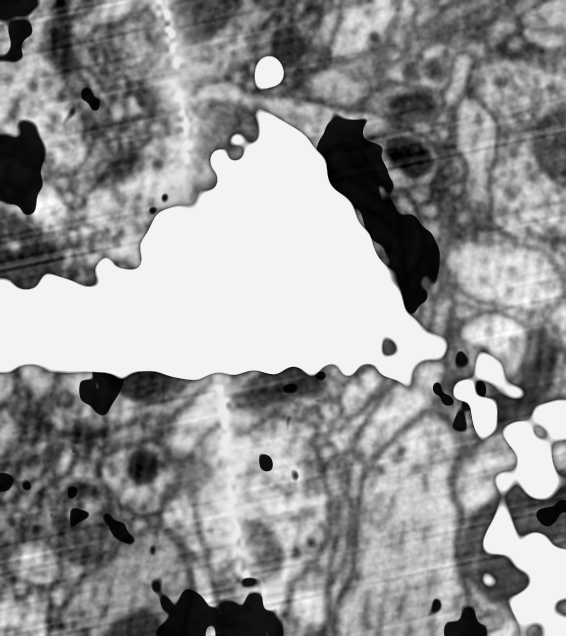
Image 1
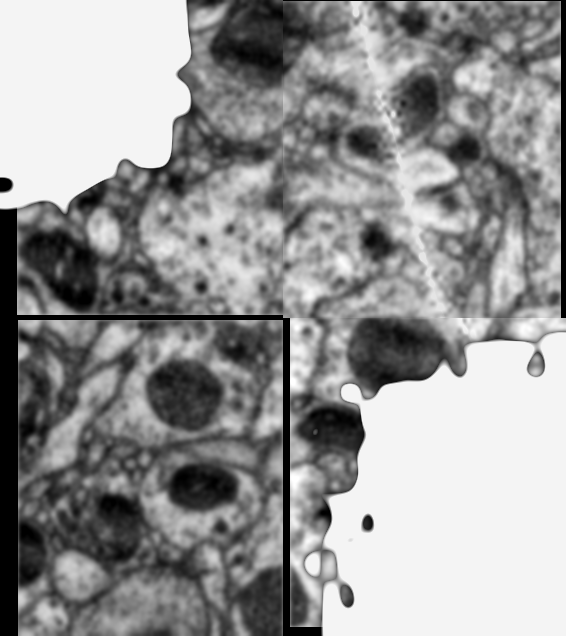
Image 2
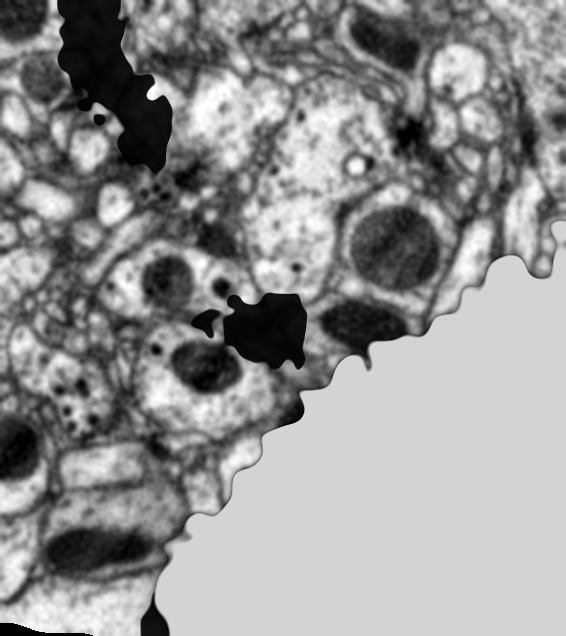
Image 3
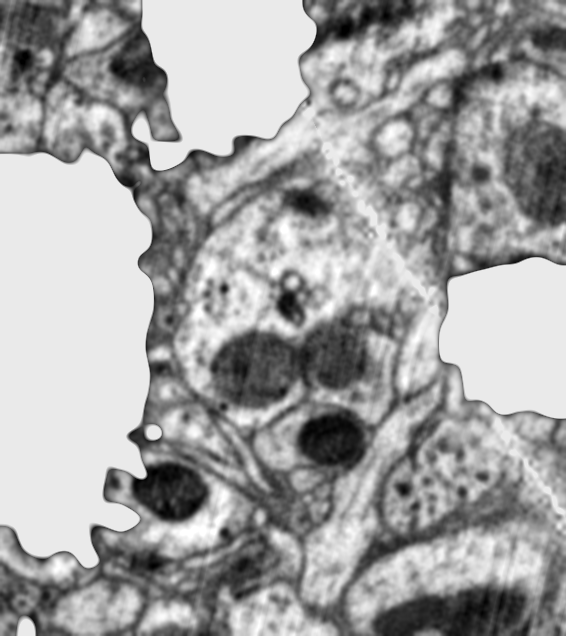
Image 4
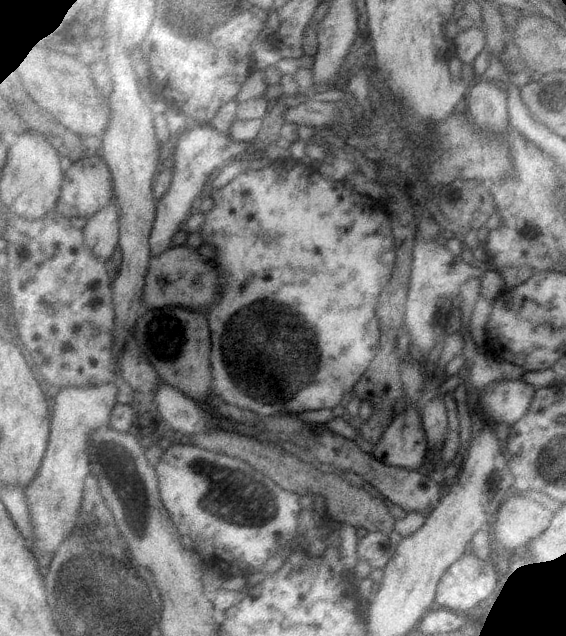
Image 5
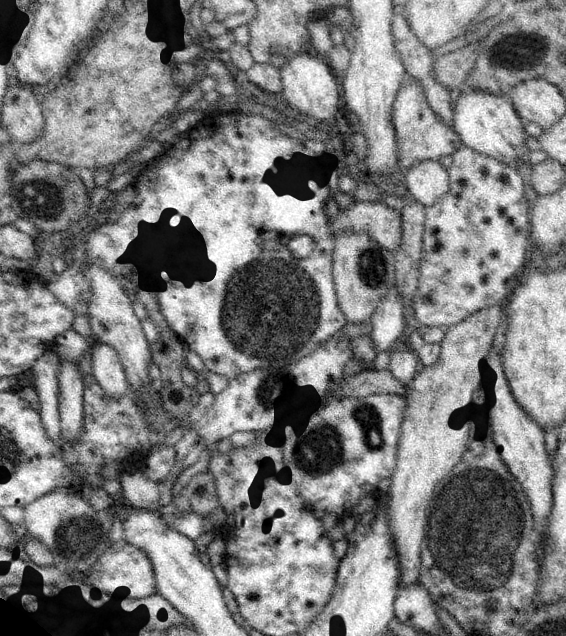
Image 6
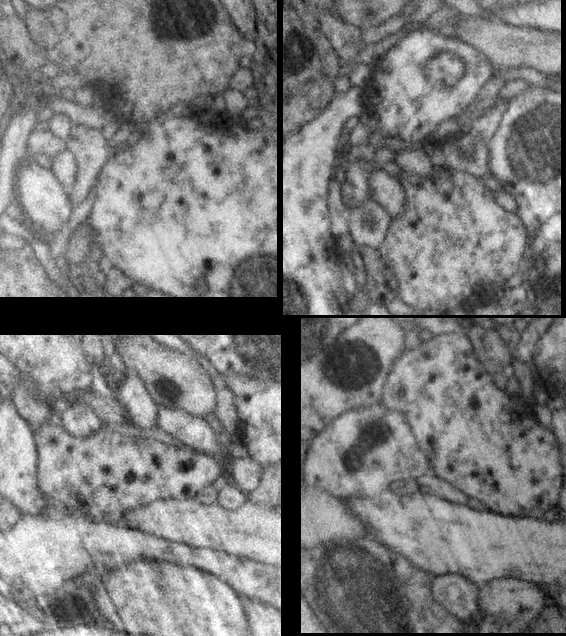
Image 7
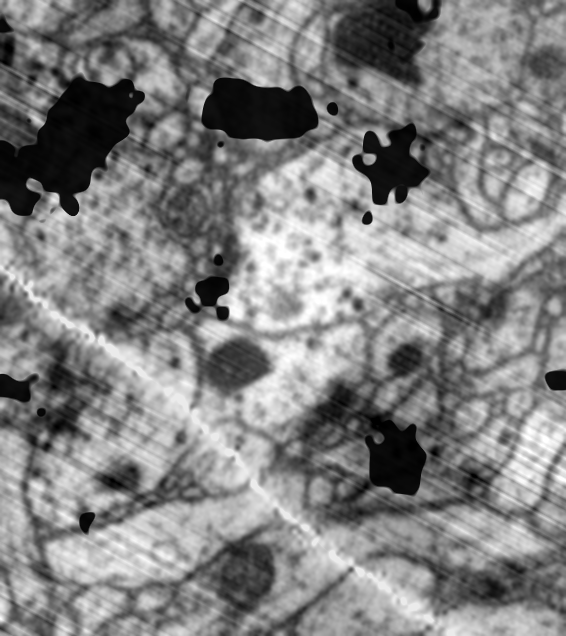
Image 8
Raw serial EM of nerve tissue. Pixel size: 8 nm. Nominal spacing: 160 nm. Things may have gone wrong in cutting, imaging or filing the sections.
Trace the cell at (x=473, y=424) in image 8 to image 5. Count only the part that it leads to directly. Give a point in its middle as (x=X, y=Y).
(x=101, y=235)

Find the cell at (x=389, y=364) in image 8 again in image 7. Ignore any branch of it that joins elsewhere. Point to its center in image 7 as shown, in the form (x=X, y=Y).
(x=174, y=379)

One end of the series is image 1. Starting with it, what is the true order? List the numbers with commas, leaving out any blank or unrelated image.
1, 2, 3, 4, 5, 6, 7, 8

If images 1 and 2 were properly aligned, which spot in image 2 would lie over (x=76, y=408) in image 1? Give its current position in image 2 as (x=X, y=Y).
(x=111, y=422)

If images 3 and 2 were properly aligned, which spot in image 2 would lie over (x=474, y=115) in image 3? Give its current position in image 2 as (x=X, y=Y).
(x=464, y=211)

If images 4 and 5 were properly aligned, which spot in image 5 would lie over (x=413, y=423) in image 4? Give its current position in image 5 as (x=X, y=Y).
(x=124, y=277)

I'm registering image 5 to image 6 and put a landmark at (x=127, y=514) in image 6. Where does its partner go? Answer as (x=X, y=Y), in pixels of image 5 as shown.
(x=444, y=528)

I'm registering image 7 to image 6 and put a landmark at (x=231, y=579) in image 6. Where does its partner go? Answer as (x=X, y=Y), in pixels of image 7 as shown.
(x=540, y=425)

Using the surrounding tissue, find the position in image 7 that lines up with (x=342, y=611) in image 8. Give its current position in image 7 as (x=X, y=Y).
(x=228, y=622)

